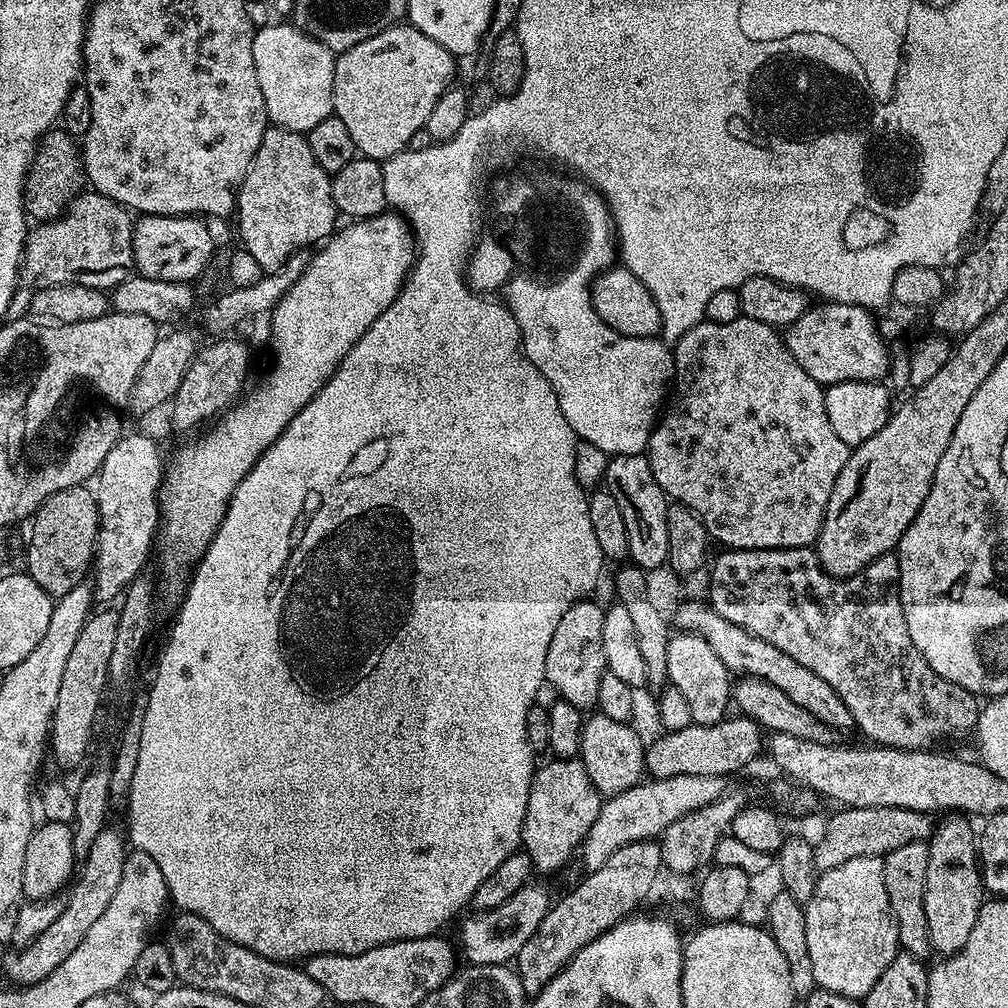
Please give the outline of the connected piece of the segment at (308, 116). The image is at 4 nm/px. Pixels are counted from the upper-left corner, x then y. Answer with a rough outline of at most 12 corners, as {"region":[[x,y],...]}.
{"region":[[291,22],[257,27],[275,127],[333,115],[336,56]]}

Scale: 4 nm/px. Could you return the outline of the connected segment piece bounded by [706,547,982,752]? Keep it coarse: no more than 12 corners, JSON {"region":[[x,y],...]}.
{"region":[[737,548],[707,603],[919,752],[982,707],[910,639],[900,557]]}

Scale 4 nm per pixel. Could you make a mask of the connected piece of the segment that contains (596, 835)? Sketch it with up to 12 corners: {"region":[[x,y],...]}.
{"region":[[722,776],[645,779],[601,803],[578,852],[598,870],[726,791]]}

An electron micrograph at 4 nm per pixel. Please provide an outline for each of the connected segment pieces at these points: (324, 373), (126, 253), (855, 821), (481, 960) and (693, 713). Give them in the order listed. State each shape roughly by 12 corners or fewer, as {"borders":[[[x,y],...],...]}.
{"borders":[[[385,210],[333,231],[272,309],[272,369],[167,465],[180,598],[234,490],[408,279]],[[81,191],[37,223],[20,259],[33,289],[117,288],[134,268],[129,209]],[[841,807],[815,845],[817,869],[928,842],[931,812]],[[529,882],[459,921],[468,964],[508,964],[538,930],[547,890]],[[677,631],[668,684],[694,724],[725,719],[734,680],[696,632]]]}

